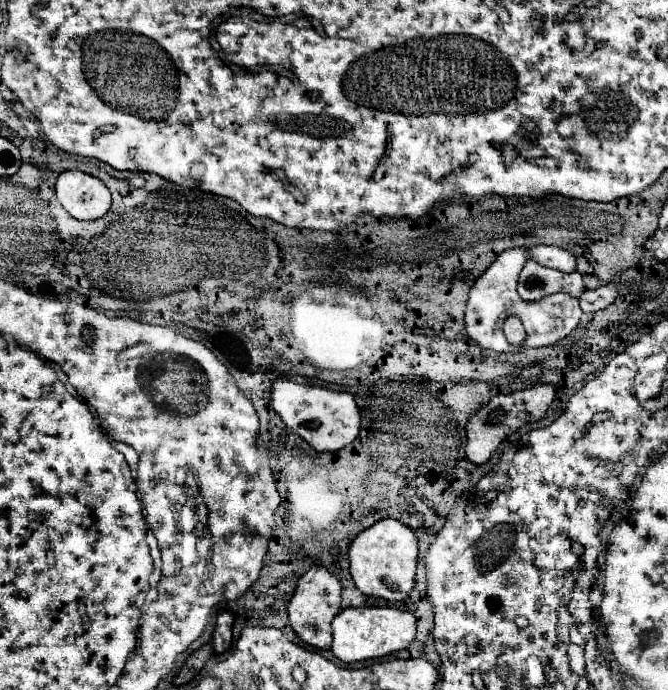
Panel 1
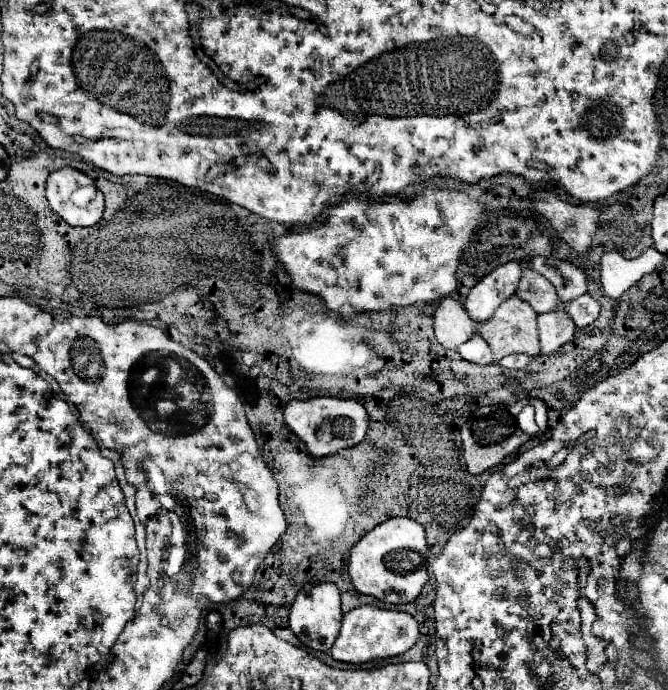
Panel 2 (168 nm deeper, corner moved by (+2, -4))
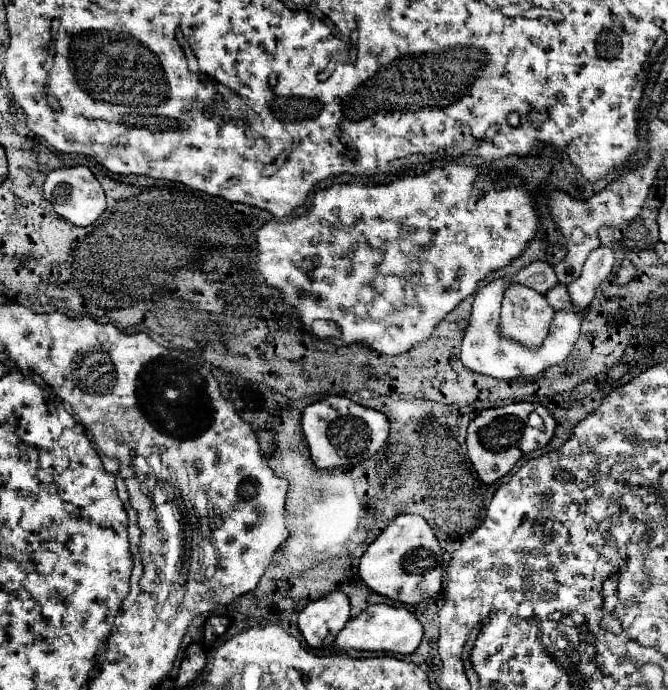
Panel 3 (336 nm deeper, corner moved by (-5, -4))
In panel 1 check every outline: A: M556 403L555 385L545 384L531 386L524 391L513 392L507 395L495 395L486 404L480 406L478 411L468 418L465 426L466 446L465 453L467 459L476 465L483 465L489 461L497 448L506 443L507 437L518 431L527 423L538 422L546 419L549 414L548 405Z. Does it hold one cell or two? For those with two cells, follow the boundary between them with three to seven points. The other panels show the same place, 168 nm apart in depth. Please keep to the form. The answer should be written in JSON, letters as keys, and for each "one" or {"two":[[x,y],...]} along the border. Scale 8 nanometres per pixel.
{"A":"one"}

